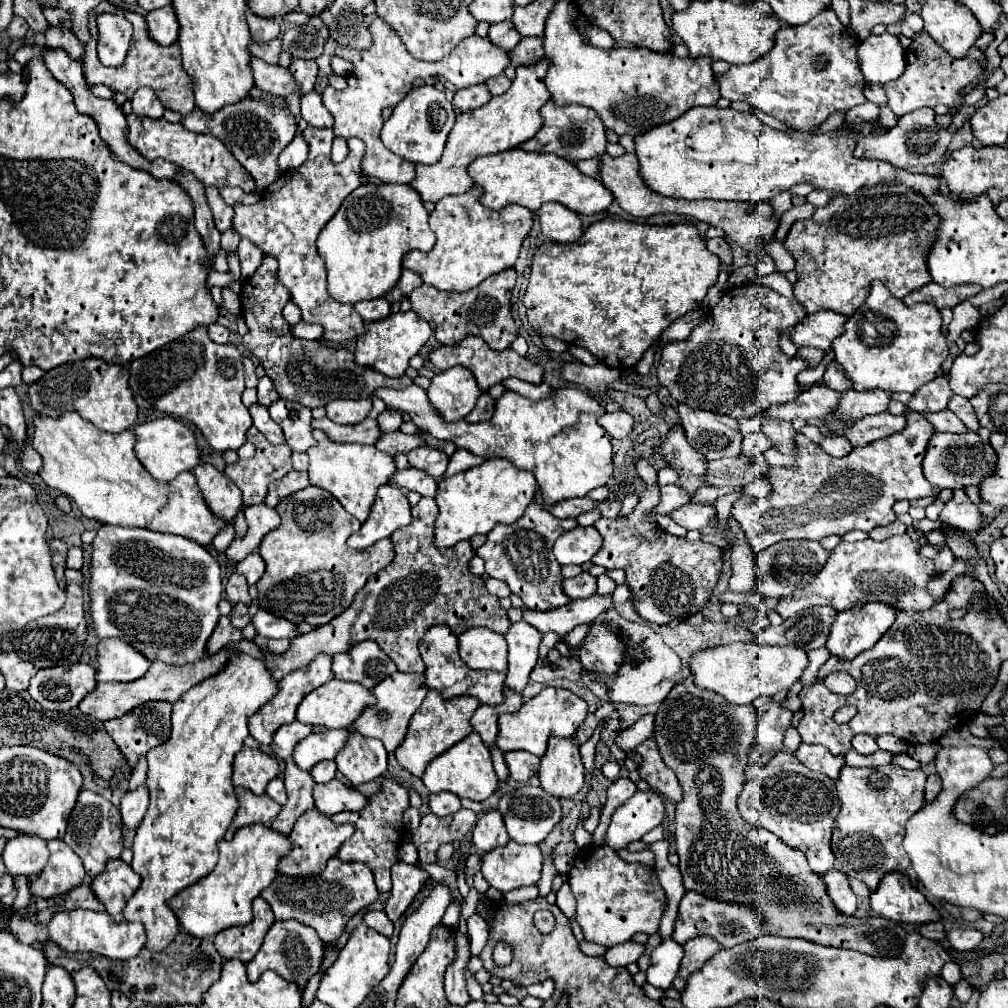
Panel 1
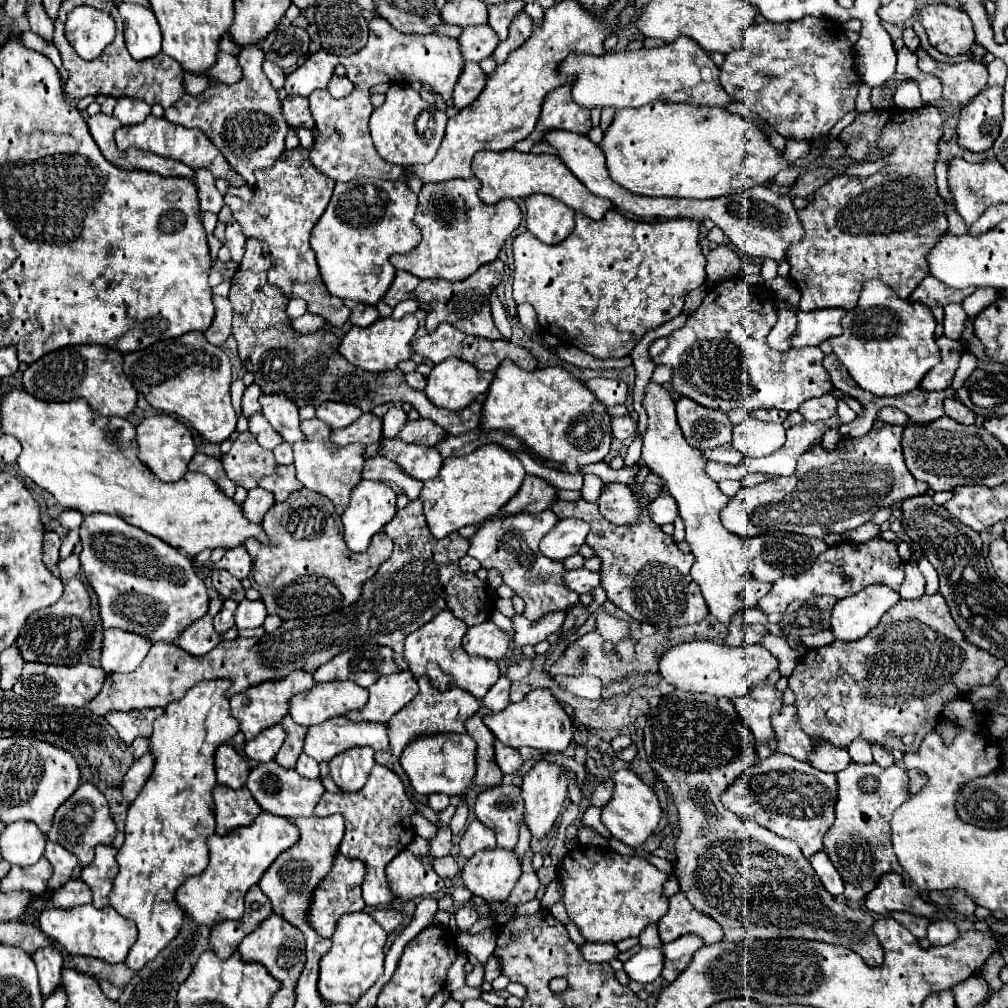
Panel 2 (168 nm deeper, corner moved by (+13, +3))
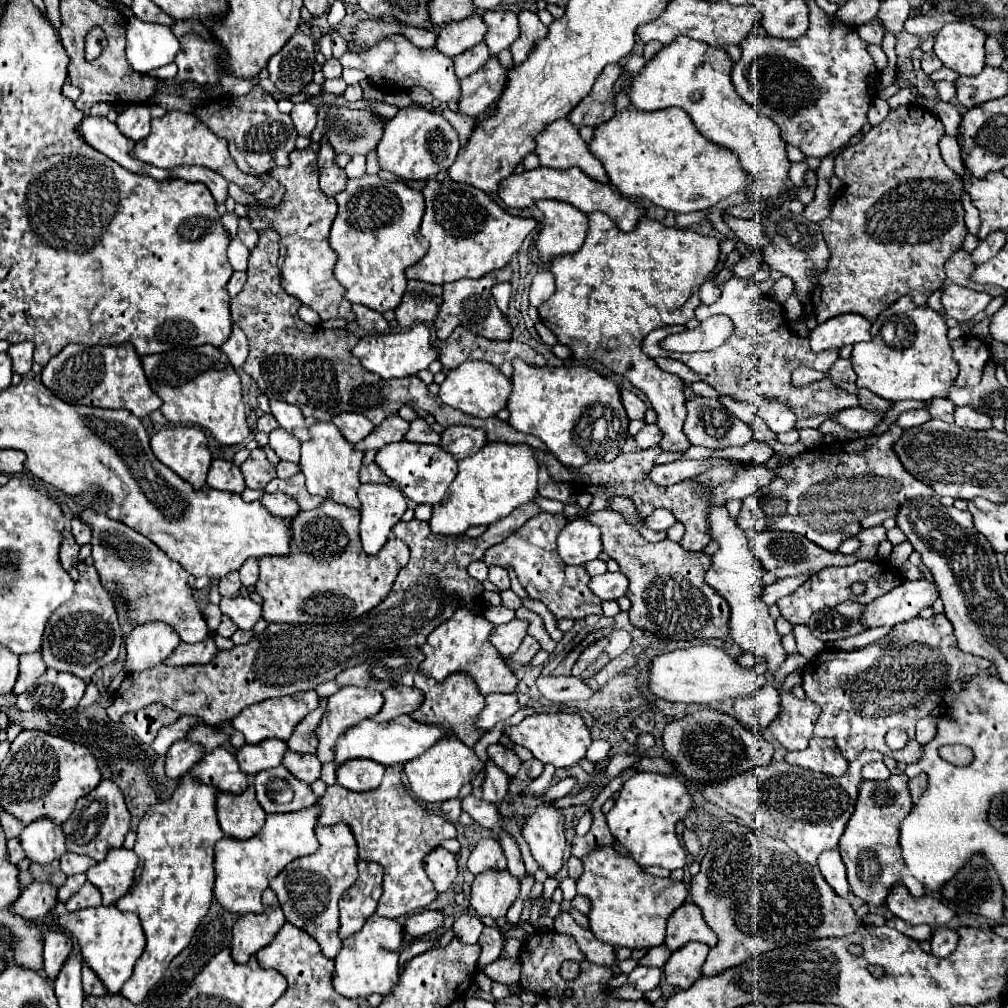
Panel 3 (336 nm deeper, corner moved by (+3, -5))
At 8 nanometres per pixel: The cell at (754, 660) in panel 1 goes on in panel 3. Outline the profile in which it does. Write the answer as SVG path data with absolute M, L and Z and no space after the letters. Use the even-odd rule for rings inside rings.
M701 644L685 650L673 650L653 658L649 688L657 698L663 698L669 702L719 706L727 700L747 698L755 694L767 682L765 674L767 674L767 664L763 662L763 658L755 658L753 668L743 668L737 664L737 660L733 660L721 648Z

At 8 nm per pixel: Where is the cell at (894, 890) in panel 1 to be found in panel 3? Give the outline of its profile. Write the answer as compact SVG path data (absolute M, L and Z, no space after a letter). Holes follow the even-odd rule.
M895 884L885 902L893 916L903 918L905 922L911 924L929 924L935 928L945 926L953 918L951 908L941 904L937 898L931 896L915 898L903 884Z

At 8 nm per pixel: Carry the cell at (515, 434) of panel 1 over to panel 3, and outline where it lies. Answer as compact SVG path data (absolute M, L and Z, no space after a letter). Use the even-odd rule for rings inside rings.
M515 358L511 384L513 390L507 402L509 426L537 436L561 464L581 468L593 458L611 462L621 452L627 440L629 418L613 380L581 366L535 368Z

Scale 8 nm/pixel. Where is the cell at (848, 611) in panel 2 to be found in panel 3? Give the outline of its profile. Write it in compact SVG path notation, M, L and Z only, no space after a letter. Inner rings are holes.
M905 580L901 586L869 602L859 620L865 628L893 628L899 622L915 618L935 598L937 590L931 580Z

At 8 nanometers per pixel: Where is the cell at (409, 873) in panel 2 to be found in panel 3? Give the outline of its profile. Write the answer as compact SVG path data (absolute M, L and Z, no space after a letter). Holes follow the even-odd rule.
M439 846L431 854L427 854L427 858L423 860L423 870L431 878L435 890L441 894L441 892L445 892L453 884L453 880L457 876L455 854L447 852L445 848Z

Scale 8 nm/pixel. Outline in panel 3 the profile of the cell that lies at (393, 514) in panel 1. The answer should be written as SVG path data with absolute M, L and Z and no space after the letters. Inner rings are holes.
M361 484L361 524L359 536L367 554L377 554L391 538L391 530L407 510L401 490L383 484Z

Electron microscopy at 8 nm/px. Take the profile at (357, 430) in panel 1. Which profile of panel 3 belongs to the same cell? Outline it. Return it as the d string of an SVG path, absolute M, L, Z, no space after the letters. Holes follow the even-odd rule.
M397 414L387 416L379 426L373 428L373 432L367 438L363 438L363 442L355 444L355 450L363 450L363 452L365 450L381 450L387 444L401 442L407 428L409 428L409 422L401 420Z

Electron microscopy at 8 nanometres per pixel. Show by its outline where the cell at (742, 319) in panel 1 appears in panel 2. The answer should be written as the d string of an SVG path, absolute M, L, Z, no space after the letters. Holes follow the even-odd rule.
M729 278L719 282L707 292L701 306L689 316L681 330L675 330L667 338L659 338L651 344L649 354L655 364L667 364L675 370L671 380L673 390L679 396L691 398L707 408L729 412L743 408L747 412L757 408L779 408L785 412L797 412L799 406L811 398L819 398L833 390L827 370L823 368L821 348L791 348L787 352L773 350L767 344L767 334L777 324L775 298L763 284L747 284L743 278Z

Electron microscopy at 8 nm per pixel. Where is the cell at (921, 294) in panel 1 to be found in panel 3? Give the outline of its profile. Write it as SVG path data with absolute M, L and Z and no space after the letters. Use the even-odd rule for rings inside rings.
M949 280L943 284L941 304L943 304L947 316L951 316L959 322L971 320L977 312L985 310L989 302L991 302L991 296L985 292L975 292L971 288L959 286Z

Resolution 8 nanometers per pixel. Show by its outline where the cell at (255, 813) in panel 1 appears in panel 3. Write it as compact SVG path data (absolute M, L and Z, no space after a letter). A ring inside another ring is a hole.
M249 786L243 794L217 792L217 820L225 836L247 840L265 824L265 812L255 798L255 788Z

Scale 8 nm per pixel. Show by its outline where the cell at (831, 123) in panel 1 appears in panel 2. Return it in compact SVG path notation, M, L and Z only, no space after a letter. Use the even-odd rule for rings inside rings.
M787 140L787 148L785 148L783 156L785 156L785 160L791 164L791 162L795 162L797 158L807 156L809 152L811 152L811 142L807 142L807 140Z

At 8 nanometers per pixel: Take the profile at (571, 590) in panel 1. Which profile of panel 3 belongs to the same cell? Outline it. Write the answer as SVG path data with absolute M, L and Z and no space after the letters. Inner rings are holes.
M605 572L601 576L593 576L589 580L589 590L599 596L601 600L617 600L621 596L625 596L627 592L627 578L621 572Z

